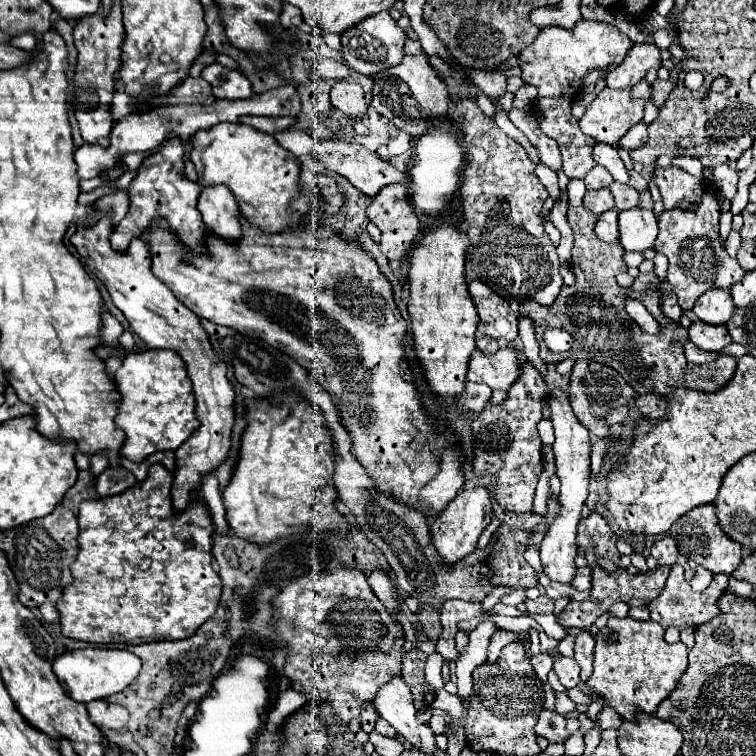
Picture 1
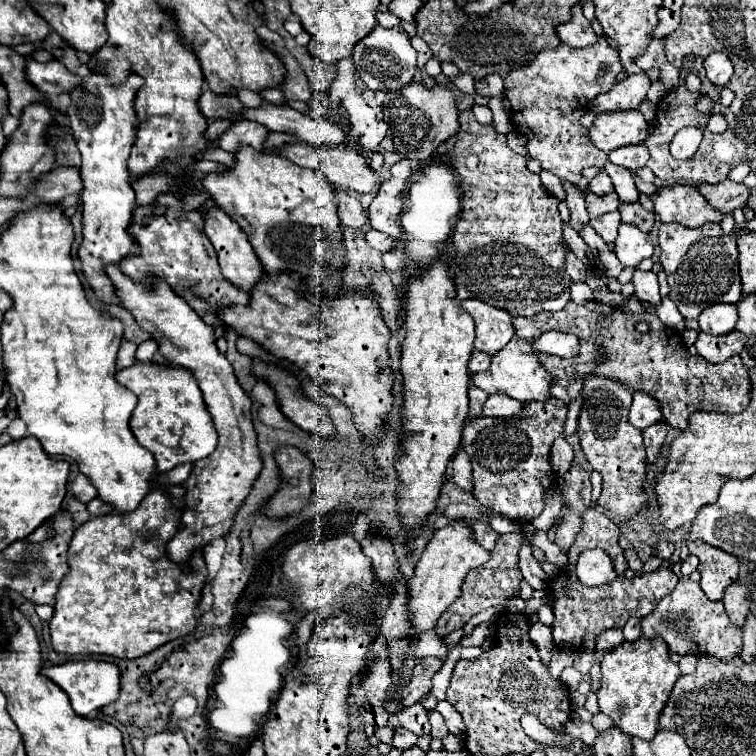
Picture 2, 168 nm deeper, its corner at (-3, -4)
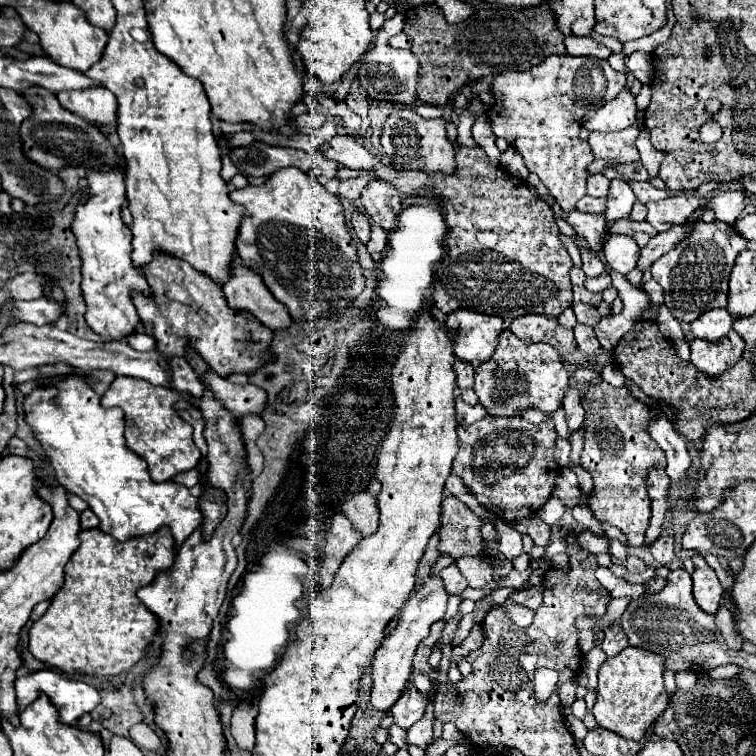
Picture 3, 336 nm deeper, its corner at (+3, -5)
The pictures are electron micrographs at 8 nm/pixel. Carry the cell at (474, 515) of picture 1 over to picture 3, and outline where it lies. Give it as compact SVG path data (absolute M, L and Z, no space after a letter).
M431 572L421 582L417 582L417 588L411 592L409 600L403 604L397 628L389 636L385 636L385 640L381 642L379 650L375 652L375 658L371 664L371 668L373 668L373 672L371 672L371 676L373 676L371 702L377 710L389 710L397 702L401 692L405 690L405 682L411 676L411 660L415 656L415 650L417 650L419 642L429 636L431 624L435 624L437 620L441 620L445 616L449 596L451 594L445 590L443 578Z

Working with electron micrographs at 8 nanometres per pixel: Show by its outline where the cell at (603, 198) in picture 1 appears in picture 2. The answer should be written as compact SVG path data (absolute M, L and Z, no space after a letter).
M589 191L589 195L585 195L585 203L587 203L587 211L591 217L599 217L599 215L615 211L619 207L619 199L615 193L595 195Z

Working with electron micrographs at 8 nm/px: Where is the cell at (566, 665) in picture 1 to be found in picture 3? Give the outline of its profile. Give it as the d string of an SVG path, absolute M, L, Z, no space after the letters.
M617 624L617 628L609 628L607 632L605 632L605 638L603 638L603 642L601 642L601 650L607 654L607 656L617 656L623 648L627 648L629 644L627 644L627 636L621 632L621 628L619 628L619 624Z

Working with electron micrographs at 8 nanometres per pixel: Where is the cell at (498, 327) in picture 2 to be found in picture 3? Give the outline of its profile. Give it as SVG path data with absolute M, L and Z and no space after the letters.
M465 308L451 312L445 324L459 332L459 340L455 340L453 348L455 356L471 364L489 360L499 344L499 334L503 332L503 320L499 316L489 316Z

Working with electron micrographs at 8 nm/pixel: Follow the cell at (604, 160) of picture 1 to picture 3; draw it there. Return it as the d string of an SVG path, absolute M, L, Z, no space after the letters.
M613 178L611 186L609 186L609 194L607 194L607 212L605 212L605 218L609 222L613 222L613 220L629 216L635 200L637 198L635 198L633 190L629 188L629 184L625 180Z

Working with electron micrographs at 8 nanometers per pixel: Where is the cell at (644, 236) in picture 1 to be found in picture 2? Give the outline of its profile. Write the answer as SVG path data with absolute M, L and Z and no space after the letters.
M621 223L613 253L625 267L637 267L645 257L653 255L653 241L647 233L639 231L635 225Z

